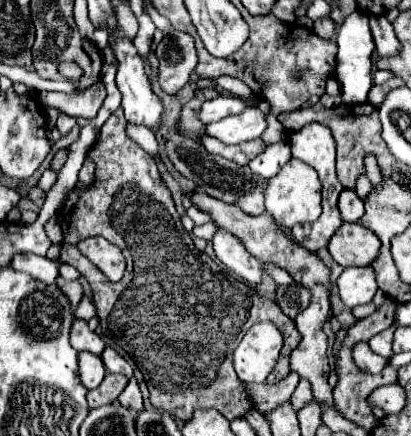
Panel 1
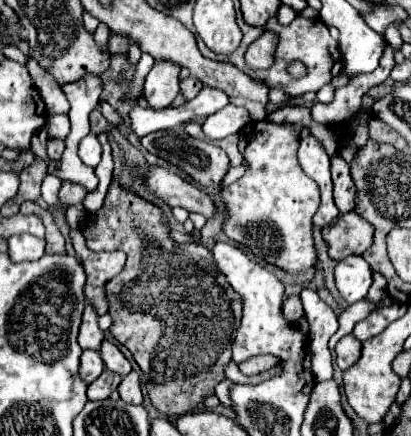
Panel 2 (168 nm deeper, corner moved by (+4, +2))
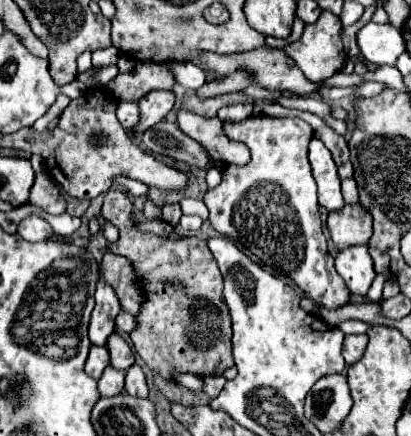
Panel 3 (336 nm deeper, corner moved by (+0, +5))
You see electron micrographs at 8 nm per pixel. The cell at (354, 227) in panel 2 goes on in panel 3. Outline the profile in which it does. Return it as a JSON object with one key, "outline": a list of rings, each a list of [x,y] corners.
{"outline":[[[359,203],[345,205],[341,211],[329,213],[327,227],[339,251],[353,245],[367,245],[371,239],[371,213]]]}

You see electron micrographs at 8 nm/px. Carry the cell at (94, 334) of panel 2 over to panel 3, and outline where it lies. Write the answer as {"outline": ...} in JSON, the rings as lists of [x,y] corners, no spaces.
{"outline":[[[99,279],[97,291],[95,291],[95,309],[91,313],[91,323],[89,323],[89,339],[93,345],[105,345],[107,337],[115,329],[115,317],[121,311],[119,299],[115,291]]]}

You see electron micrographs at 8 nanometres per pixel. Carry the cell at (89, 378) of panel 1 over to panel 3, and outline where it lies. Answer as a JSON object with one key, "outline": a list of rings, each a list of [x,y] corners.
{"outline":[[[91,347],[89,349],[89,357],[85,363],[85,373],[91,375],[93,379],[99,379],[105,371],[105,367],[109,365],[109,351],[107,347]]]}

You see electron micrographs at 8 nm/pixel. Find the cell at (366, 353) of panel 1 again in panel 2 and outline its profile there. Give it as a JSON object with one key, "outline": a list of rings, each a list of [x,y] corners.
{"outline":[[[349,334],[349,336],[345,336],[345,338],[339,340],[335,352],[337,352],[337,364],[339,364],[339,368],[341,368],[341,370],[347,370],[347,368],[351,368],[351,366],[359,360],[359,356],[361,356],[361,342],[359,342],[355,336]]]}

